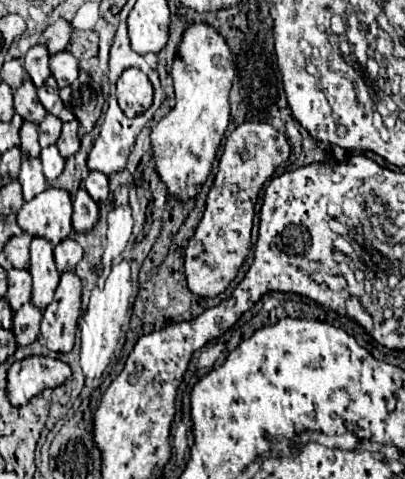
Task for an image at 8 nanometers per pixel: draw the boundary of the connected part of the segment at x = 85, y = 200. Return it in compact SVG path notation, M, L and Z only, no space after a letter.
M78 189L78 193L72 199L74 203L74 215L72 215L72 227L76 233L88 233L98 221L98 203L90 199L88 191Z

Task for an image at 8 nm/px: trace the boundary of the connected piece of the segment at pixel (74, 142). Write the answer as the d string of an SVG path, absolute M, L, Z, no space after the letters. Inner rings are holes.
M76 119L70 121L70 123L64 123L64 127L62 127L62 135L60 135L56 147L58 147L58 151L60 151L60 155L62 155L64 159L72 157L72 155L80 149L80 139L78 139L78 121L76 121Z

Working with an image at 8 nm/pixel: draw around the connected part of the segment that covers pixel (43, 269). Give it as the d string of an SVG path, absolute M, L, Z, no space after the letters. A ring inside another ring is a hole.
M32 239L30 245L30 275L32 275L32 303L44 311L50 301L54 299L54 291L58 287L60 275L54 265L52 245L46 243L46 239Z

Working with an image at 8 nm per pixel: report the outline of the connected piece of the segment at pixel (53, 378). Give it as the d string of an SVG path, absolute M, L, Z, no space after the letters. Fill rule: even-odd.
M26 357L12 363L8 371L8 397L10 403L28 403L46 387L58 387L72 375L70 367L52 357Z

